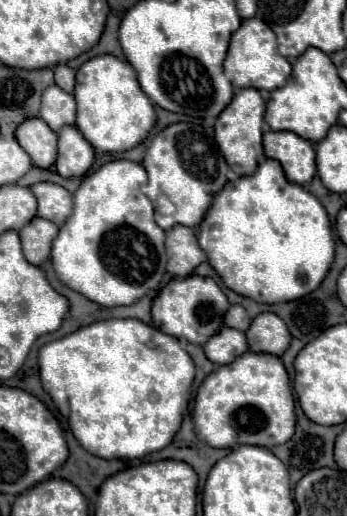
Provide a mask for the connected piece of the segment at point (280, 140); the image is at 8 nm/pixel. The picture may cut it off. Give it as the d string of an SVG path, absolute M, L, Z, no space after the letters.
M265 132L263 148L267 158L281 162L285 176L297 184L309 184L315 176L315 150L313 144L295 132Z

